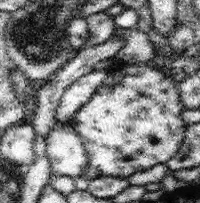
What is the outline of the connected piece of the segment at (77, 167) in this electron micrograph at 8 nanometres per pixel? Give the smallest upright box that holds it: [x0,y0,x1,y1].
[46,124,88,178]

